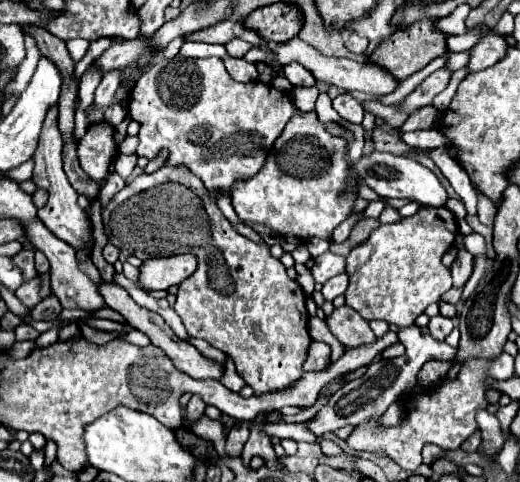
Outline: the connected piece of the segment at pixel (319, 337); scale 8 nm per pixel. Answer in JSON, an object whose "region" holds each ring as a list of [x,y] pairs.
{"region":[[[311,316],[311,318],[309,318],[309,334],[311,334],[313,340],[325,342],[325,344],[331,346],[331,350],[333,350],[333,360],[337,360],[339,356],[345,354],[345,352],[343,352],[345,346],[329,332],[329,328],[327,328],[327,324],[325,324],[323,318],[317,318],[317,316]]]}

